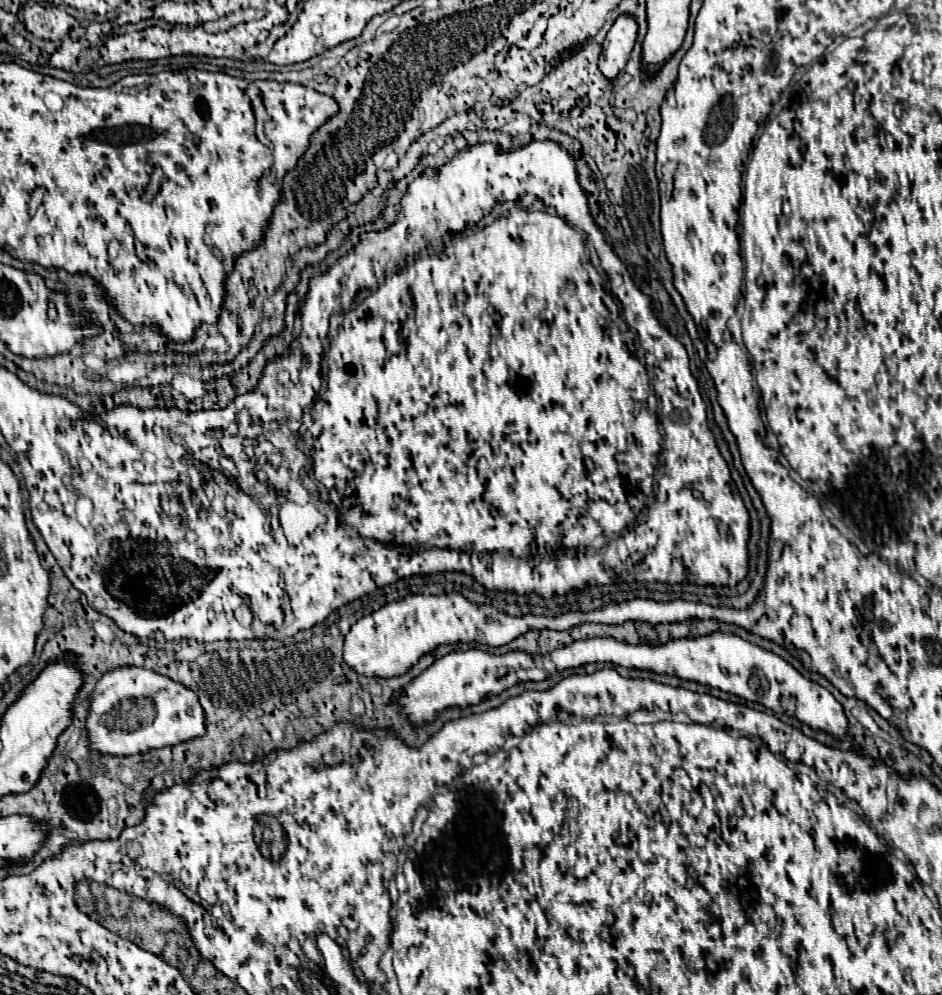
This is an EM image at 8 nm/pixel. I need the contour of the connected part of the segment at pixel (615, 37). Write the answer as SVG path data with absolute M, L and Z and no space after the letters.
M630 15L618 17L612 29L608 31L602 43L602 53L598 61L598 69L608 81L614 81L620 69L626 65L628 55L636 41L636 33L638 33L638 25Z

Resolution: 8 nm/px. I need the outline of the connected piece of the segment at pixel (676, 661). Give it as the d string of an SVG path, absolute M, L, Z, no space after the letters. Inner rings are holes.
M714 631L714 633L702 635L702 637L670 639L664 645L648 645L648 643L630 645L630 643L618 641L614 637L578 639L578 641L572 641L570 645L564 645L564 647L552 651L552 661L556 663L558 671L570 669L570 667L580 667L586 663L614 663L614 665L622 665L622 667L630 667L630 669L676 675L680 679L710 685L710 687L716 687L720 691L748 699L748 701L758 701L764 707L772 709L774 713L794 715L802 723L806 723L808 727L822 729L822 731L832 733L836 737L842 737L846 733L846 727L848 727L844 709L830 695L830 691L826 691L818 683L802 677L790 663L786 663L784 659L780 659L772 651L760 649L758 645L748 643L742 637L732 635L732 633ZM752 673L766 679L768 687L764 689L764 693L752 691L748 687L748 679Z

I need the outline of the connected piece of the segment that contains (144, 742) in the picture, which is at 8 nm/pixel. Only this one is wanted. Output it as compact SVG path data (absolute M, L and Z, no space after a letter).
M118 667L104 673L96 683L84 723L92 751L128 757L202 735L204 711L192 689L142 667Z

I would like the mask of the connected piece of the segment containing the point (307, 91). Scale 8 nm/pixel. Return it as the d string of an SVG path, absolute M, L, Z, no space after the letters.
M254 81L254 85L260 89L262 103L268 111L268 121L264 123L264 133L274 145L276 153L276 175L284 177L290 169L296 167L300 157L306 153L306 149L312 143L312 133L316 133L328 119L332 119L340 107L334 97L314 91L310 87L298 85L298 83L278 83L278 81Z

